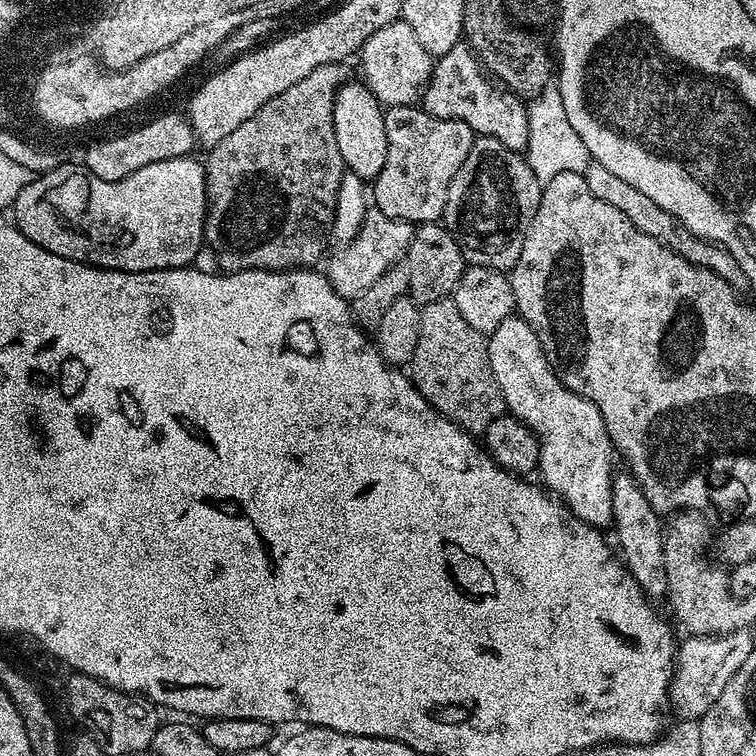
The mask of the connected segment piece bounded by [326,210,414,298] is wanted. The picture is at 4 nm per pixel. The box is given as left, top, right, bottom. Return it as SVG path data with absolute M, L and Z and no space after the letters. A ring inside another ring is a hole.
M370 210L364 215L362 226L354 239L343 245L341 252L336 253L330 260L326 275L335 292L339 296L351 298L362 294L366 286L378 282L386 270L390 270L407 253L412 241L413 225L404 220L395 220L381 212Z

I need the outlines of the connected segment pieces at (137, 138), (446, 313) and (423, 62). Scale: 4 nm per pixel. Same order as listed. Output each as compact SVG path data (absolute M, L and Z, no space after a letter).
M168 112L165 116L152 118L149 126L141 128L136 135L93 148L88 156L88 171L103 180L121 180L134 174L134 170L142 170L142 166L187 157L191 153L188 151L194 146L197 147L197 144L196 134L192 131L192 126L187 119L183 115L175 116L174 113Z
M455 299L431 300L420 308L418 346L414 346L411 368L410 379L422 398L466 432L482 434L494 418L505 415L502 390L490 366L485 333L474 330L462 318Z
M402 19L392 20L382 26L382 30L374 30L374 34L370 34L360 47L358 59L364 71L363 83L368 85L377 102L388 108L415 105L431 78L434 63L433 56L424 49L422 42L418 42L414 30L410 30Z

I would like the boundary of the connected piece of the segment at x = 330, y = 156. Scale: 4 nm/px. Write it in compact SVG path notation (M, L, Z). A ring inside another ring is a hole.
M347 63L323 64L290 90L282 90L266 102L238 130L226 134L207 153L204 181L208 191L208 213L204 219L204 243L216 255L225 273L246 270L287 272L290 268L307 268L330 244L330 229L338 186L345 174L344 159L334 134L336 92L349 83Z

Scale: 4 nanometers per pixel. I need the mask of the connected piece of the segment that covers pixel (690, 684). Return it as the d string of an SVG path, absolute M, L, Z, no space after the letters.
M751 631L731 632L725 636L689 636L679 641L674 652L674 671L672 684L668 687L668 699L671 707L676 707L676 712L684 720L699 721L700 717L718 702L722 690L726 690L726 682L742 670L742 662L750 658L754 650Z

